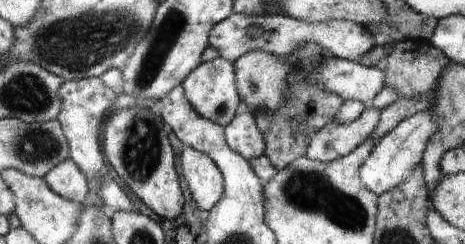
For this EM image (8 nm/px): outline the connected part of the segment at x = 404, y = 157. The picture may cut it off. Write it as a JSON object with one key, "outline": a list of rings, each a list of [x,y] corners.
{"outline":[[[430,111],[414,114],[411,118],[404,120],[397,128],[394,128],[383,137],[383,140],[379,142],[379,146],[373,150],[373,156],[367,158],[365,166],[361,166],[361,172],[359,172],[361,182],[378,196],[390,192],[397,186],[407,182],[413,176],[413,170],[419,164],[422,164],[427,144],[437,134],[437,130],[439,130],[439,126],[437,126],[437,122],[431,116]]]}

